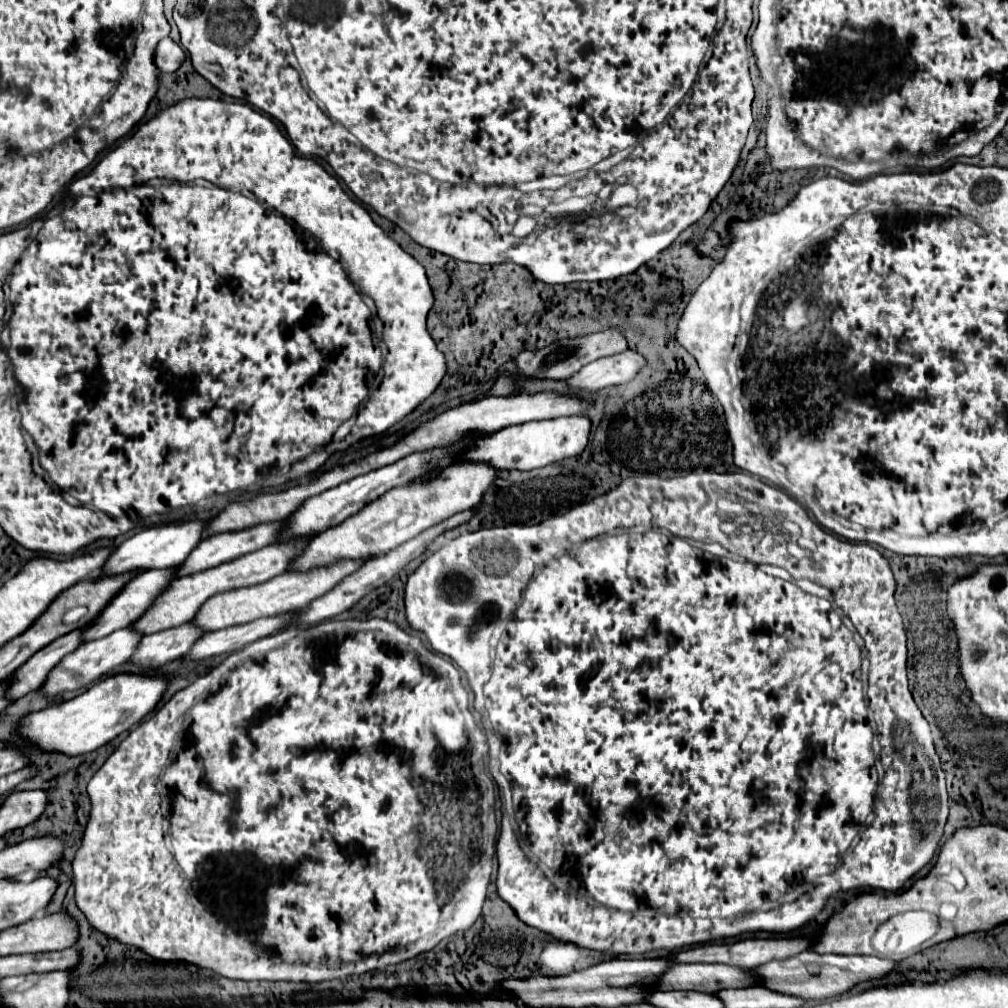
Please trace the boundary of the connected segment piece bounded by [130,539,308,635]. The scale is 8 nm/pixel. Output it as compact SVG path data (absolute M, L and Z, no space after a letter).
M298 539L296 543L290 545L266 545L258 551L246 553L234 561L222 563L218 567L206 569L202 573L196 575L188 575L182 577L178 581L170 581L170 585L166 585L166 589L162 589L162 593L154 599L154 603L150 605L150 609L138 619L134 621L130 627L142 635L150 635L162 629L172 629L172 627L180 627L186 621L190 621L190 617L194 617L194 613L200 609L200 605L204 601L208 601L212 595L216 593L224 593L230 589L240 589L240 587L250 587L250 585L258 585L264 583L276 575L280 575L282 571L288 569L290 561L304 549L304 545L308 543L308 539Z

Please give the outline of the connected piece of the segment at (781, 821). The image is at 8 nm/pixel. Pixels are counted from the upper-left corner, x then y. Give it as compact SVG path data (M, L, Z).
M700 469L700 471L680 475L680 477L674 477L674 479L662 479L662 477L654 477L654 475L628 477L616 489L610 489L608 493L598 495L588 503L576 505L576 507L568 509L564 515L544 519L542 523L536 523L536 525L507 525L466 533L466 535L460 535L460 537L452 539L448 545L444 545L436 553L432 553L408 577L408 583L406 583L406 617L412 625L412 629L422 631L426 635L426 639L430 641L432 649L436 653L448 655L448 657L444 657L450 659L452 665L458 669L460 683L466 689L468 699L470 699L468 709L470 709L470 713L472 713L472 717L478 725L478 731L487 733L489 772L495 783L497 783L500 792L514 791L514 799L522 803L520 809L524 811L524 823L528 827L525 836L520 841L522 847L520 847L518 837L514 833L512 821L506 819L506 817L502 821L502 827L500 827L496 842L496 857L499 865L496 887L498 887L500 897L516 911L518 919L524 921L530 927L536 927L544 933L550 933L558 941L574 943L574 945L586 947L586 949L612 951L612 953L646 953L646 951L652 951L652 949L674 951L674 949L682 949L682 947L690 947L690 945L702 945L702 943L708 943L708 941L714 941L714 939L720 939L720 937L734 937L743 933L755 933L757 931L788 933L788 931L794 931L794 929L802 927L804 923L808 923L816 913L820 913L822 907L826 905L828 897L832 897L834 893L840 893L840 891L850 891L850 889L860 889L860 887L876 887L876 889L892 893L892 891L902 889L902 885L912 875L916 875L932 859L932 855L935 855L938 851L948 819L948 797L944 771L940 767L939 756L934 751L930 725L922 717L920 709L916 707L909 688L907 636L904 633L902 617L900 617L896 601L894 601L894 589L896 589L896 581L894 581L892 569L890 569L888 561L872 545L868 545L868 543L850 543L850 541L844 541L844 539L836 537L834 533L824 531L820 525L816 525L808 517L808 513L802 509L800 503L792 501L790 495L780 491L780 488L763 483L759 477L749 472L716 475L716 473Z

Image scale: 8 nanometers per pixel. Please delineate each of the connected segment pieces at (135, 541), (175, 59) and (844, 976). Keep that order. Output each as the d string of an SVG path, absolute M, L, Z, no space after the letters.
M184 521L184 523L170 523L170 525L158 525L142 529L140 533L126 539L102 565L100 577L114 577L134 571L150 571L150 569L170 569L174 565L180 565L190 551L200 543L202 529L206 527L204 521Z
M170 37L162 39L162 41L158 43L156 51L154 51L154 63L156 63L158 69L164 71L164 73L176 71L176 69L182 65L184 59L186 59L186 55L184 55L182 47L180 47L178 43L174 43Z
M802 951L786 959L772 959L762 967L756 967L754 973L758 973L758 977L762 979L760 987L766 987L770 991L804 1001L826 1001L830 997L842 995L858 983L888 977L892 973L892 961L866 955L820 955L814 951Z

